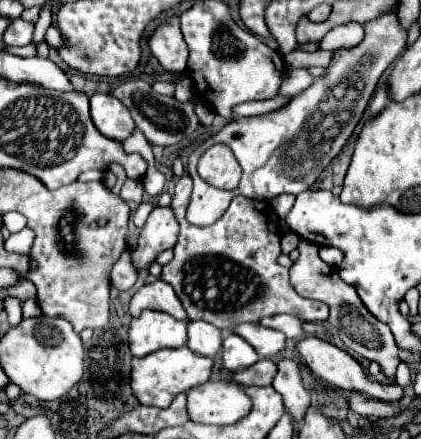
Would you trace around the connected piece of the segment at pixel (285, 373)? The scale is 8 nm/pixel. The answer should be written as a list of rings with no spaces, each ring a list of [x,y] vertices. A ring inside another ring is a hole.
[[[291,360],[279,362],[279,372],[273,380],[273,388],[283,396],[283,404],[287,414],[301,422],[305,418],[307,408],[311,408],[311,396],[305,390],[299,374],[299,366]]]

